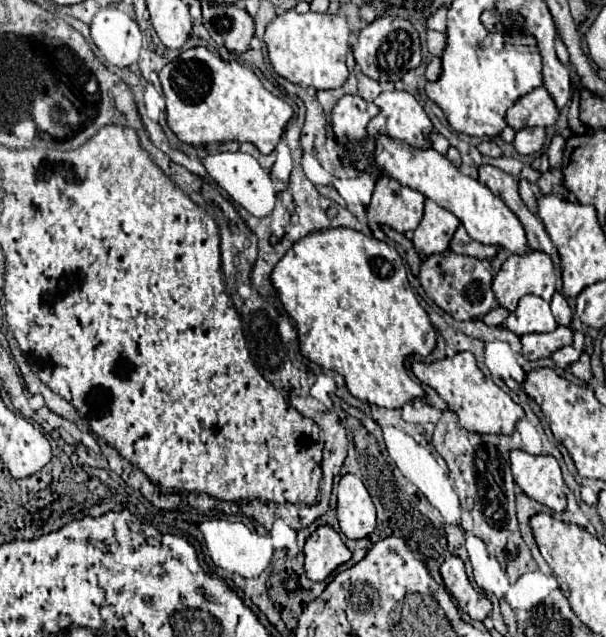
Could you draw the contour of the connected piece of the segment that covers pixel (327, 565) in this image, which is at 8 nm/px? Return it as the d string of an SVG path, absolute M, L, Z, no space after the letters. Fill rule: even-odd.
M317 527L305 541L305 575L311 581L325 581L339 565L351 559L341 535L329 527Z

